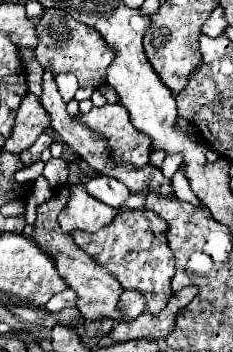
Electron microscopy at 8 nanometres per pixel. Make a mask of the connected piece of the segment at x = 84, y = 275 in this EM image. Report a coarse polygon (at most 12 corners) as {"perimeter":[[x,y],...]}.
{"perimeter":[[71,187],[37,207],[31,239],[53,259],[87,321],[119,319],[121,285],[75,241],[57,215]]}

